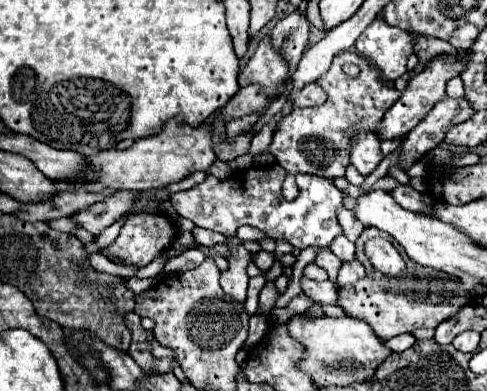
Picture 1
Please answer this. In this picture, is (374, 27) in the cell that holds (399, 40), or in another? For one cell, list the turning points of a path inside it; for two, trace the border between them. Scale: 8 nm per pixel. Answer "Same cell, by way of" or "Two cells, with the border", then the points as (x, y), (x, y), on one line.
Same cell, by way of (389, 47), (379, 33)

